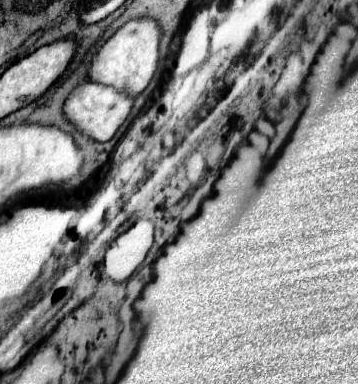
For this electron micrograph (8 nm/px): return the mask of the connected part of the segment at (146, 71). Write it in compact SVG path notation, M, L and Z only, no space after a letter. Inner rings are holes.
M140 17L140 19L128 21L94 55L92 67L88 69L88 77L98 83L124 87L126 91L132 91L134 95L142 93L158 69L160 39L162 39L162 27L158 19Z

